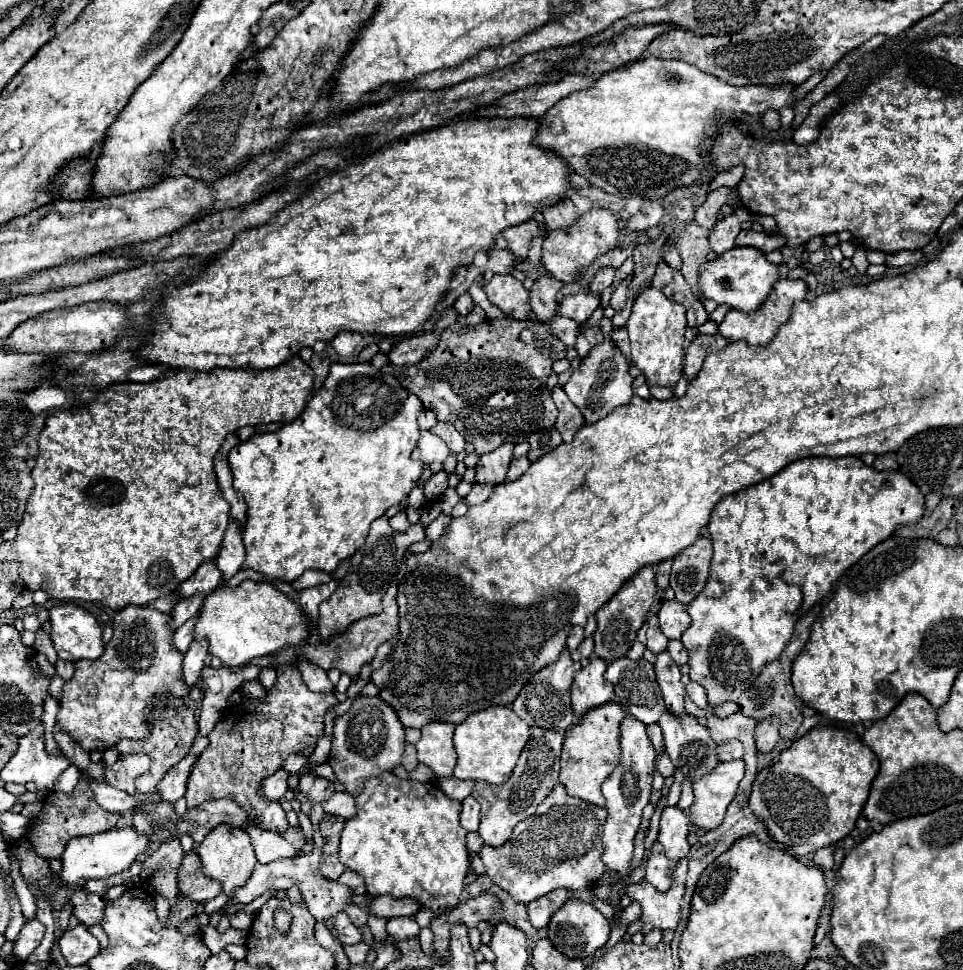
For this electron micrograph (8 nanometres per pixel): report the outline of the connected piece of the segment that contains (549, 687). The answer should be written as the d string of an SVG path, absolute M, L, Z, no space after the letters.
M564 648L560 652L560 658L554 664L542 668L540 672L536 672L528 680L528 684L520 690L518 698L514 700L512 710L528 726L538 726L538 728L544 728L544 730L566 732L574 724L574 714L572 714L572 708L570 708L570 686L572 686L572 680L574 680L578 670L580 670L580 662L572 662L570 652Z

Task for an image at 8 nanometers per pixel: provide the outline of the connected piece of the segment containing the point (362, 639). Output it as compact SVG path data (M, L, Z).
M390 586L390 588L388 588L388 592L384 594L382 602L384 602L384 610L382 610L382 614L378 614L378 616L370 616L370 618L362 618L362 620L354 622L344 634L330 638L330 642L320 642L318 646L310 646L310 644L302 646L302 654L300 654L300 658L306 658L306 660L318 664L318 666L324 668L324 670L338 668L342 674L358 676L362 664L374 658L376 648L378 648L384 640L388 640L388 638L396 638L396 634L398 634L396 586Z

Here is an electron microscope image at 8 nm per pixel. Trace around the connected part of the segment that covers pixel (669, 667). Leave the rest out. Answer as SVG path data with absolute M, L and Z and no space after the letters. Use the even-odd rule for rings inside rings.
M662 652L662 654L656 656L654 670L656 670L656 680L660 684L662 698L664 698L664 704L668 708L668 712L676 714L678 718L686 718L688 712L684 708L686 690L684 690L684 684L680 680L682 674L680 674L676 662L670 658L668 652Z

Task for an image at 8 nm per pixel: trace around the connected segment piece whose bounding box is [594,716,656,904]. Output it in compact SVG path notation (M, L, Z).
M626 718L622 722L622 732L620 732L620 746L622 746L622 758L616 770L606 778L602 784L602 794L606 798L606 810L608 810L608 820L604 824L604 854L602 862L606 866L606 872L600 876L600 880L594 886L594 896L606 904L610 904L610 892L614 886L620 886L622 882L628 880L632 874L632 858L634 858L634 836L640 826L642 810L650 802L650 792L652 792L652 772L654 772L654 746L650 744L646 736L646 726L636 720L636 718Z

